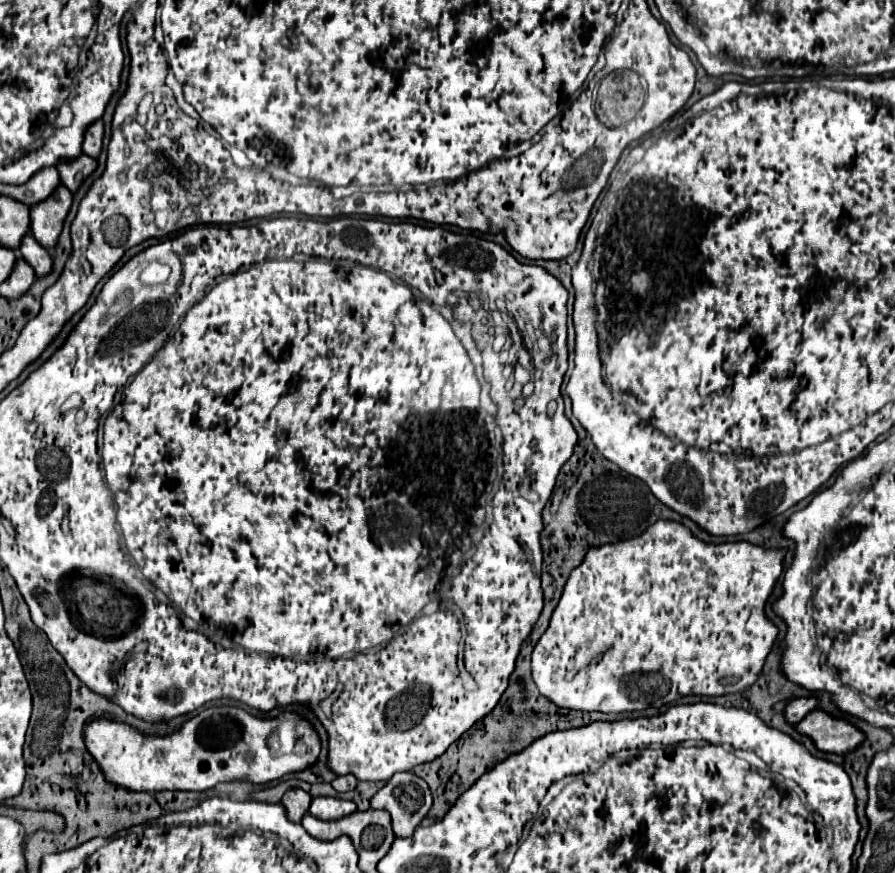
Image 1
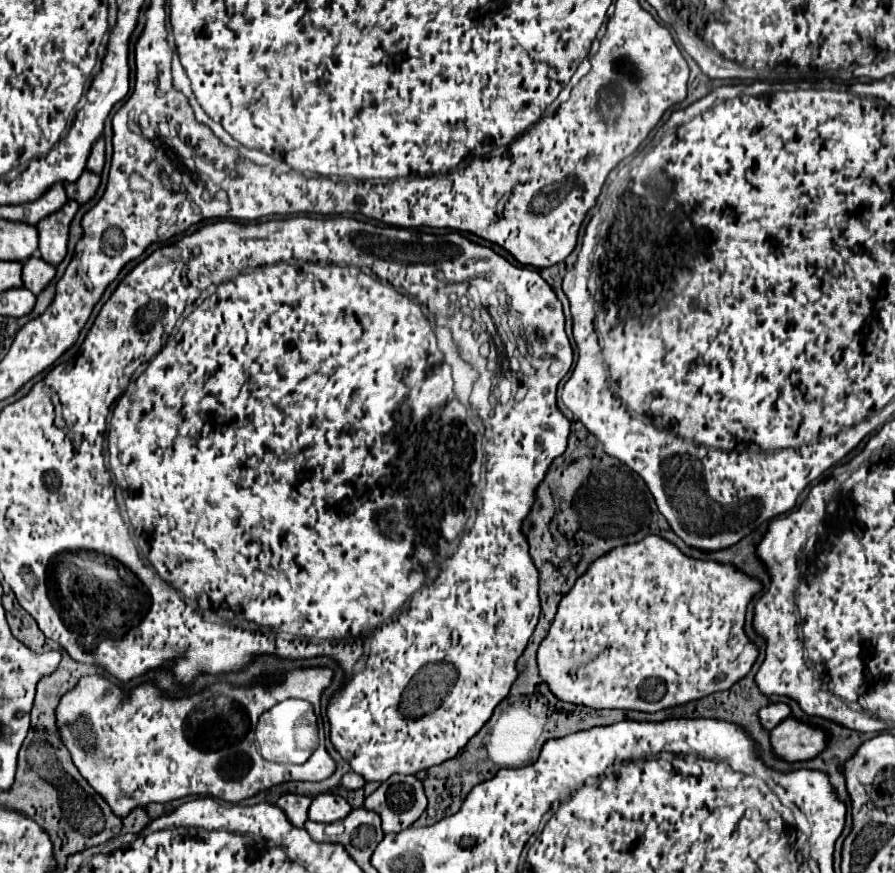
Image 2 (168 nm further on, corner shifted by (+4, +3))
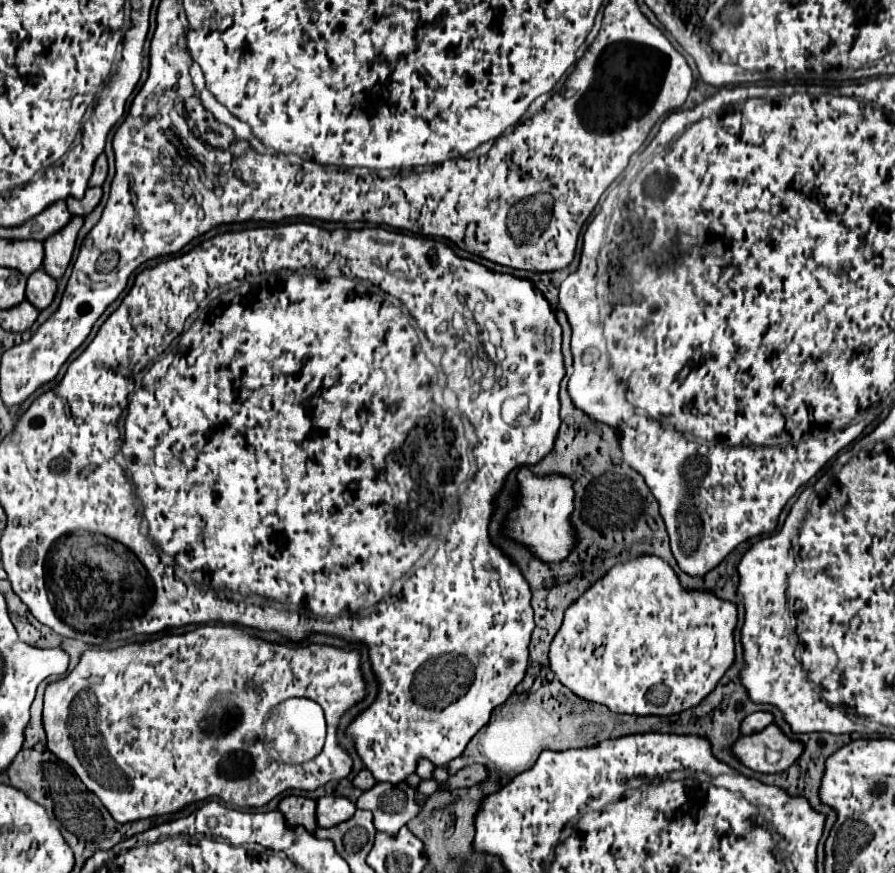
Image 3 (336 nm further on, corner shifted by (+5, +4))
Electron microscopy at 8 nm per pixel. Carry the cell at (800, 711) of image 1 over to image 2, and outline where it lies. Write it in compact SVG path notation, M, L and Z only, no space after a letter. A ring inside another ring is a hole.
M778 702L778 704L770 704L770 706L762 708L758 714L760 714L762 726L766 730L774 730L782 720L786 720L790 716L790 706L784 702Z

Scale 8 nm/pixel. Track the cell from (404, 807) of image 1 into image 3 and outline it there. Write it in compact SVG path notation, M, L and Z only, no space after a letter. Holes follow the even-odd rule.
M377 783L373 789L363 791L357 799L357 809L369 809L373 813L373 823L377 831L395 835L407 821L411 821L419 813L419 805L415 803L415 789L407 787L407 783Z

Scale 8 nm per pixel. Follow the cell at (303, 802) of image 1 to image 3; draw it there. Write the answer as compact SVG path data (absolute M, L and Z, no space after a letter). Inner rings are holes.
M285 797L279 803L279 811L283 813L289 827L305 827L309 833L315 833L317 819L315 819L315 801L307 797Z

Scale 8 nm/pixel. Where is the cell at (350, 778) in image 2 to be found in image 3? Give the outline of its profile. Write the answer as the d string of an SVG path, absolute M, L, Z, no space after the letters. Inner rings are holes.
M367 769L359 771L359 773L355 775L355 779L353 779L353 785L359 787L359 789L363 789L363 791L365 791L365 789L371 789L375 783L377 783L375 777L373 777L371 771L367 771Z

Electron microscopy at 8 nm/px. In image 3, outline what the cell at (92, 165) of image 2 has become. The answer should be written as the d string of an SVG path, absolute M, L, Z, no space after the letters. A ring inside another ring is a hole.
M101 155L95 163L95 171L89 179L89 187L101 187L105 183L105 179L107 179L107 157Z

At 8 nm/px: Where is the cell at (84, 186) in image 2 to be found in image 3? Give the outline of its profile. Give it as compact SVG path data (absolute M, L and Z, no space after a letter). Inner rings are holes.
M89 187L83 199L67 199L67 207L71 211L71 215L79 215L85 217L89 215L101 201L101 187Z

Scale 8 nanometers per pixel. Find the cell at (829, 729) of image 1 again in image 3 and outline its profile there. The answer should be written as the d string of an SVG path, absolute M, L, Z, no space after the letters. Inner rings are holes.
M771 723L767 725L767 729L747 735L747 737L739 737L733 747L731 753L749 769L759 771L759 773L779 773L785 771L789 765L793 765L799 755L803 753L803 745L797 741L791 741L783 735L783 731ZM767 751L775 751L781 755L781 759L777 763L769 763L767 761Z

